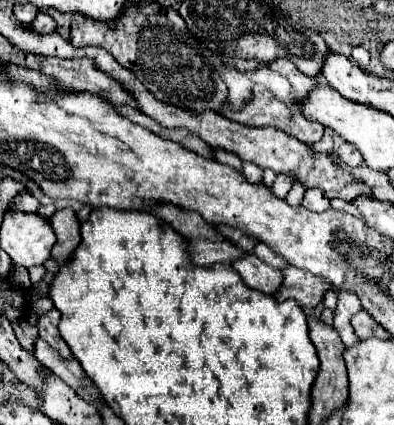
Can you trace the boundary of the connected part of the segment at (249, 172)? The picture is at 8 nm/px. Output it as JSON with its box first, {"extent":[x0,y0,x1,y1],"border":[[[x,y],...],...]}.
{"extent":[244,162,262,182],"border":[[[244,162],[244,176],[248,182],[262,182],[262,168],[254,162]]]}

